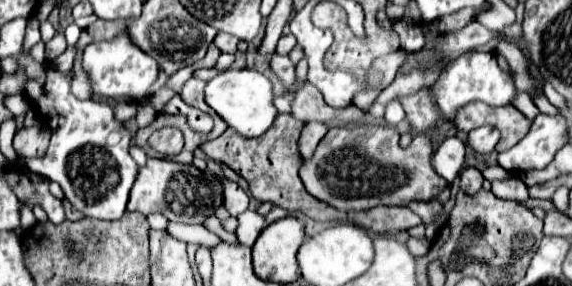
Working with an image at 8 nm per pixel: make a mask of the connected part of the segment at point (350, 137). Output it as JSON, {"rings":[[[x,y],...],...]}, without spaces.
{"rings":[[[357,124],[329,128],[315,154],[303,160],[299,176],[311,196],[341,212],[371,210],[375,206],[407,206],[409,202],[429,202],[447,182],[431,168],[431,142],[427,134],[417,134],[411,146],[399,146],[399,132],[393,126]]]}

